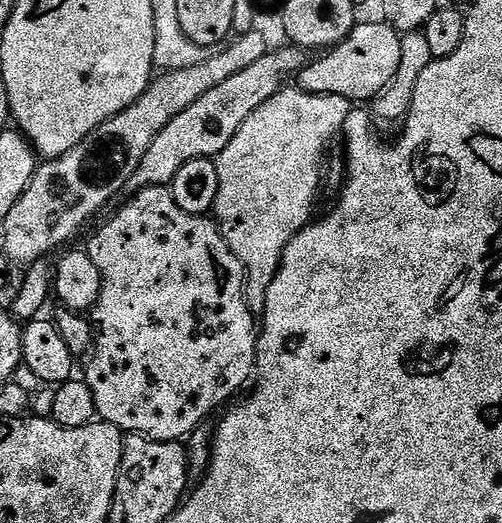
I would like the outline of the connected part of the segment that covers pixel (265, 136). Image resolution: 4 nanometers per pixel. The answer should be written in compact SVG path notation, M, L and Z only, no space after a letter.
M284 89L269 97L257 113L252 113L245 120L245 125L237 129L237 137L233 137L233 141L229 141L223 152L214 158L217 165L217 201L213 218L219 225L223 240L237 261L241 261L245 272L247 304L256 317L263 314L269 285L273 285L273 277L277 277L277 269L289 241L293 241L293 237L297 237L299 230L312 222L316 214L315 198L319 195L319 182L323 179L323 158L331 142L344 134L351 114L353 105L345 97Z

